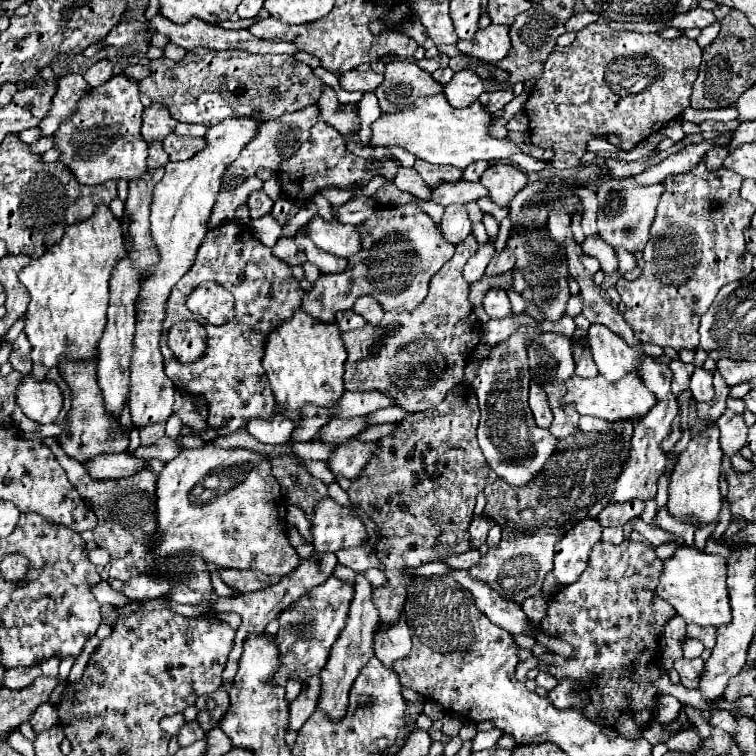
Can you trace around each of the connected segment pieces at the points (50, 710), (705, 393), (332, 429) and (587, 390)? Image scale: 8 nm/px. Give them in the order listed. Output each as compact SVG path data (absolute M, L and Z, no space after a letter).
M41 704L41 706L37 706L37 710L31 714L31 718L29 718L29 724L33 726L33 730L39 734L39 732L43 732L43 730L49 730L49 728L53 728L55 724L59 724L59 716L57 716L57 710L55 710L55 706L51 706L51 704Z
M695 368L693 376L691 376L691 392L693 398L703 402L703 400L711 400L713 398L713 378L711 372L703 370L703 368Z
M359 416L359 418L333 418L327 426L323 426L317 432L317 438L321 442L347 442L349 438L357 436L359 432L363 432L367 428L367 416Z
M601 374L591 378L591 380L585 380L585 378L579 378L579 376L571 376L565 382L565 386L567 386L567 394L563 396L563 404L575 404L579 414L603 418L603 420L609 420L609 422L643 416L657 404L655 394L651 394L643 386L643 380L637 374L627 374L617 382L607 382Z

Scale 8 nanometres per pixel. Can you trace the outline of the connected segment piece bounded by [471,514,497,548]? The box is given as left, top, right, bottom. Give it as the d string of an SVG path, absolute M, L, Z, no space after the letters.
M479 514L479 516L473 516L473 522L471 522L471 538L473 538L473 548L479 548L481 544L485 544L487 540L487 532L495 526L497 522L491 522L491 518L485 518L485 514Z

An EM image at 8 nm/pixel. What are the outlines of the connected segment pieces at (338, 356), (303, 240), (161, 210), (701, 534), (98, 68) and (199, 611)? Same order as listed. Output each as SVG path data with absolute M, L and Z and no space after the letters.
M295 312L289 322L279 324L265 342L263 368L269 378L275 402L281 406L281 416L287 416L297 426L301 420L301 408L307 404L333 408L345 392L343 364L347 350L335 324L321 326L305 312Z
M307 224L297 230L297 234L293 236L293 240L295 240L295 244L299 246L299 250L303 250L303 254L307 256L307 260L309 260L311 264L319 266L319 270L321 270L323 274L339 274L341 270L347 270L347 260L345 260L345 258L331 256L331 254L319 250L319 248L311 242L311 238L305 236L305 230L307 230Z
M243 116L243 118L227 118L215 126L211 126L205 134L207 148L183 162L169 162L165 166L165 176L153 190L151 202L151 234L161 252L161 260L157 266L147 270L145 280L141 282L141 292L137 298L137 330L135 330L135 352L131 358L131 394L129 394L129 410L135 428L143 428L155 422L167 422L173 414L173 394L175 386L165 376L163 356L159 350L161 322L165 318L165 302L173 286L181 280L181 276L191 268L195 260L195 252L209 232L209 216L215 206L215 200L221 190L223 174L227 166L235 162L243 146L259 134L261 118Z
M720 518L717 519L717 522L713 522L713 524L708 524L707 526L696 529L694 534L694 546L698 550L704 550L706 541L719 523L719 520Z
M99 60L85 72L85 80L89 82L91 88L107 82L111 76L113 76L113 64L109 60Z
M315 552L309 560L303 560L303 562L297 566L295 572L291 572L289 576L283 576L281 582L275 584L275 586L267 586L267 588L257 590L257 592L239 594L237 598L221 598L221 596L213 593L211 596L201 599L196 604L175 604L175 602L169 602L169 600L165 600L165 602L167 602L167 608L169 608L169 610L175 610L177 614L183 614L183 616L188 618L202 616L209 610L215 612L236 612L241 616L242 624L236 629L233 650L229 652L229 660L227 660L227 666L225 666L225 670L223 670L223 686L229 686L231 680L233 680L235 674L237 674L237 662L239 662L239 656L241 656L241 650L243 650L243 642L245 642L247 636L249 634L261 634L261 632L264 632L265 626L267 626L281 610L285 610L285 608L287 608L291 602L295 602L299 596L307 594L307 590L311 590L311 588L317 586L319 582L325 582L325 580L331 576L331 572L333 572L335 566L337 566L335 554L325 554L325 552L319 554L319 552Z

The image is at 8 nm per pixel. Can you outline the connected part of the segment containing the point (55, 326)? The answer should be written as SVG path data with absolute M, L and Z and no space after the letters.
M99 206L89 220L69 226L59 244L55 244L41 258L33 260L29 266L25 266L19 272L19 280L27 288L29 298L31 298L27 314L25 314L25 334L33 346L31 374L35 378L45 380L47 370L53 366L59 366L61 358L83 360L87 364L99 362L99 348L97 346L99 346L99 338L103 336L103 330L107 324L109 280L111 280L115 266L123 258L125 258L125 246L123 246L121 222L113 216L109 206Z

